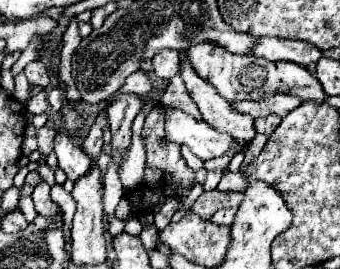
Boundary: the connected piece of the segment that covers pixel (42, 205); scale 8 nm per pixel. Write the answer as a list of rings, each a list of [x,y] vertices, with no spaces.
[[[40,182],[40,184],[34,188],[32,198],[34,198],[34,206],[36,206],[36,212],[38,212],[38,214],[44,214],[44,216],[56,214],[58,206],[50,200],[50,186],[48,186],[46,182]]]

